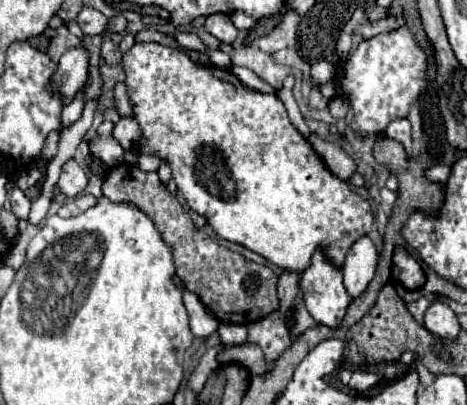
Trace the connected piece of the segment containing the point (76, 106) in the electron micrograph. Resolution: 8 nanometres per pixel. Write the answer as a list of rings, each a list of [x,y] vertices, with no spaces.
[[[85,87],[73,97],[73,101],[69,105],[65,105],[65,111],[63,111],[63,127],[69,127],[71,123],[75,123],[79,117],[81,117],[81,111],[83,111],[83,105],[85,105]]]

